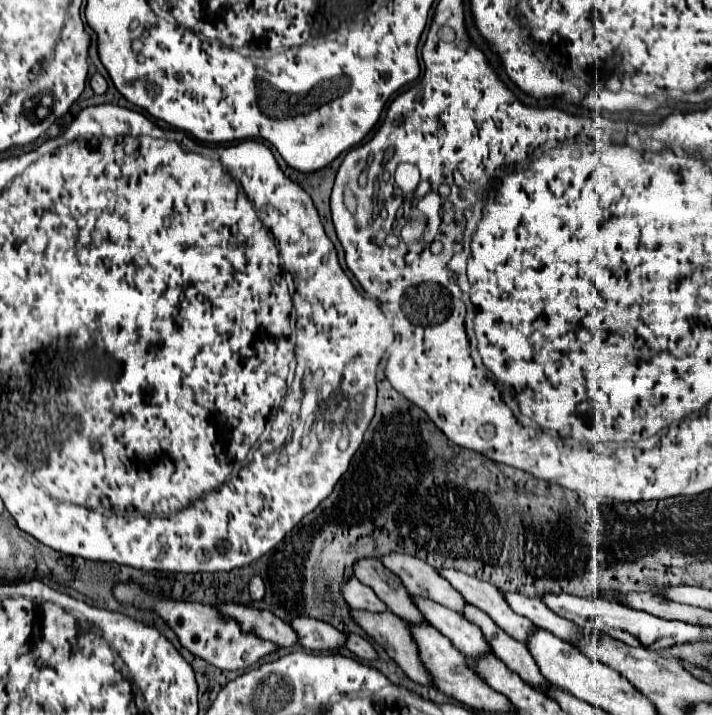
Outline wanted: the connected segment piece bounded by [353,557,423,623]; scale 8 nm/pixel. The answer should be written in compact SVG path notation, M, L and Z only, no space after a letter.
M369 557L357 559L353 563L353 575L363 585L371 587L375 595L389 607L389 611L393 611L401 619L407 619L411 623L423 621L417 607L413 607L411 595L407 593L403 583L397 581L397 577L389 569L385 569L381 561L369 559Z

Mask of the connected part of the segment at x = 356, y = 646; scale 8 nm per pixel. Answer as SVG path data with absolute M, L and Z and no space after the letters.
M347 633L345 647L347 647L351 653L355 653L359 659L371 661L371 659L377 657L377 653L375 653L375 649L371 647L371 643L369 643L367 639L363 639L361 635L355 635L355 633Z

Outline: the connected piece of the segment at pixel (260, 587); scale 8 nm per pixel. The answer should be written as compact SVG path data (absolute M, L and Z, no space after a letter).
M253 575L250 580L249 586L250 585L251 587L249 587L249 592L251 599L253 601L260 601L263 599L263 595L265 595L265 585L263 585L263 579L261 579L259 575Z

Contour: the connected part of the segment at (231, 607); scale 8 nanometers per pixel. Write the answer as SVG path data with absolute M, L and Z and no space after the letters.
M221 603L221 605L215 605L215 609L221 611L221 615L227 615L227 619L237 621L241 631L245 633L277 643L279 647L291 647L297 643L297 635L289 627L289 623L275 617L271 611L247 607L241 603Z

